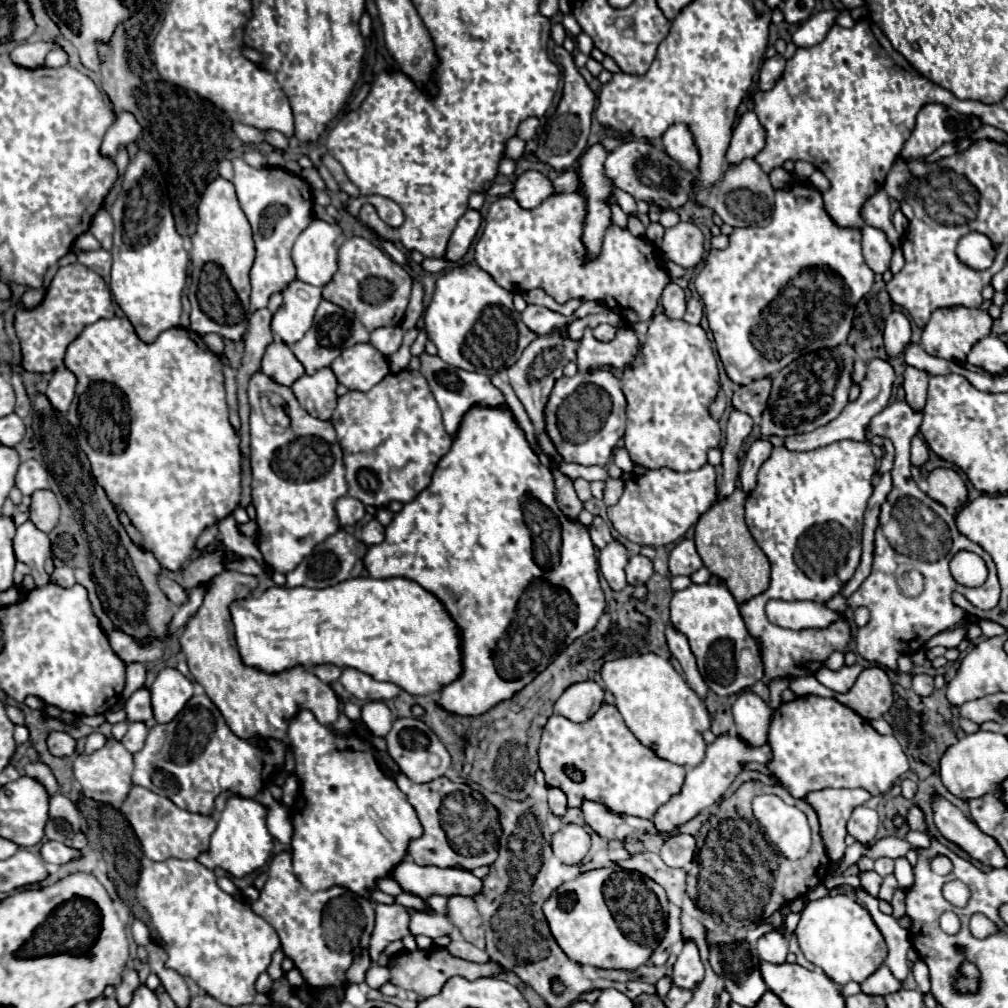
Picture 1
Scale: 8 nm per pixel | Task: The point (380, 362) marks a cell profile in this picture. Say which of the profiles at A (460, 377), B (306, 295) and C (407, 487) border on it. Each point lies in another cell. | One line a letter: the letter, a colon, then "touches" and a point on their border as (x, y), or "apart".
A: apart
B: apart
C: touches (371, 387)

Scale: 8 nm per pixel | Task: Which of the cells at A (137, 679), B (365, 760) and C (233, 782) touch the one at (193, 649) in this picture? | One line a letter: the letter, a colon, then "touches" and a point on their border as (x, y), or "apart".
A: apart
B: touches (296, 716)
C: touches (232, 730)

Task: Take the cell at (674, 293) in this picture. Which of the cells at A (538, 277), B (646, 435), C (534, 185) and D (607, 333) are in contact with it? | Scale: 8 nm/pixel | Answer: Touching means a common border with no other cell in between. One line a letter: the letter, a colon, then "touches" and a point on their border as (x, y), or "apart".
A: touches (662, 291)
B: touches (670, 318)
C: apart
D: apart

